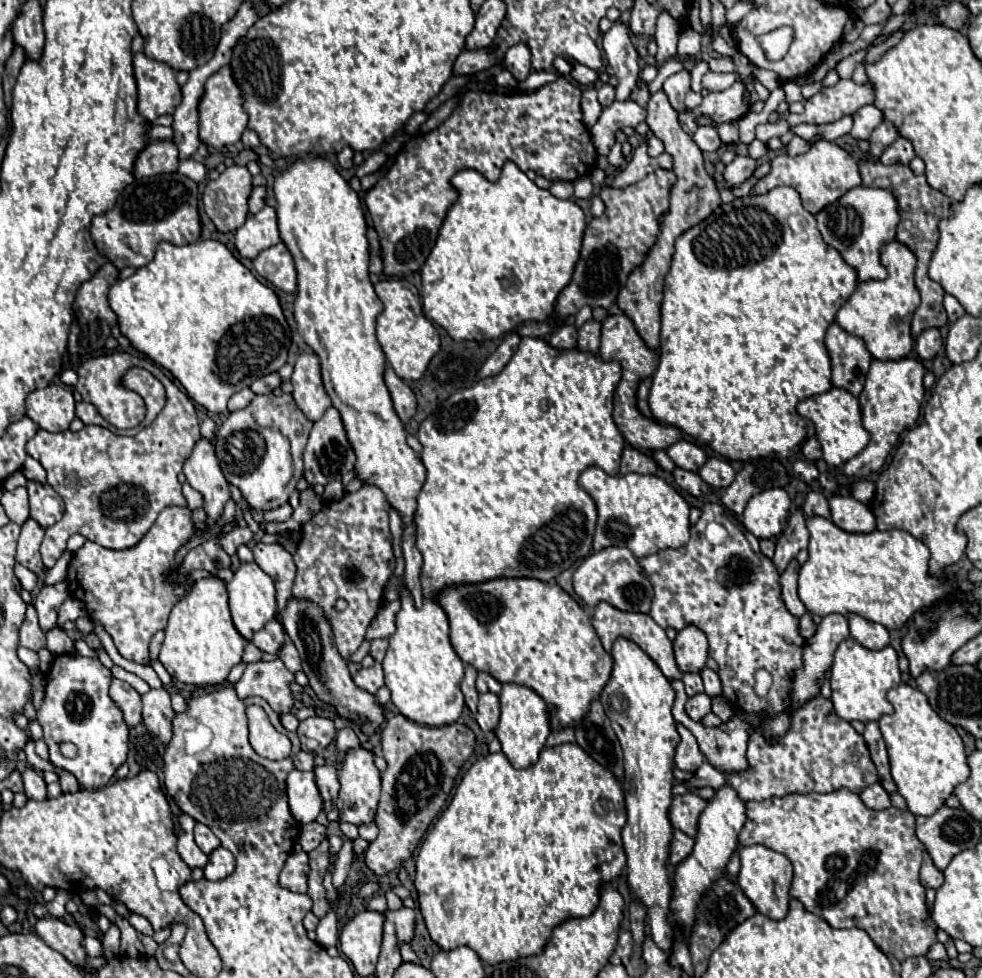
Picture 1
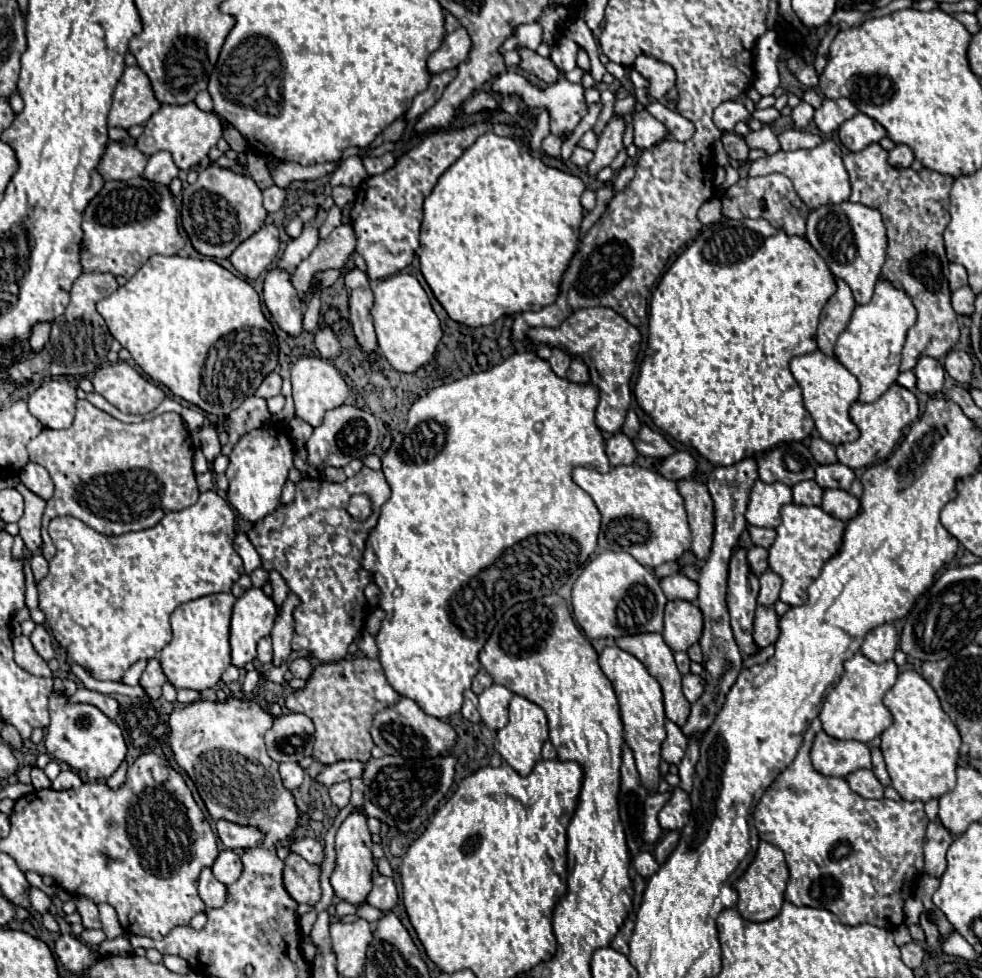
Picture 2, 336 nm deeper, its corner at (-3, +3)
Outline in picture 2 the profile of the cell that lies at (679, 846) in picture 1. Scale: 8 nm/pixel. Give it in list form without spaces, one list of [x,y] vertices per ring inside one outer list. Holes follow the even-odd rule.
[[[671,831],[671,833],[665,833],[657,847],[655,847],[655,859],[659,865],[663,865],[667,861],[667,857],[673,853],[673,849],[677,847],[677,841],[679,841],[679,833],[677,831]]]

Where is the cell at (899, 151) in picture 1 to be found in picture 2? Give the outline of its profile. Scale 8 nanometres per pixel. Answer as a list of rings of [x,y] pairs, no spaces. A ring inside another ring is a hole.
[[[895,145],[895,149],[889,151],[889,163],[897,169],[909,167],[913,163],[913,151],[907,145]]]

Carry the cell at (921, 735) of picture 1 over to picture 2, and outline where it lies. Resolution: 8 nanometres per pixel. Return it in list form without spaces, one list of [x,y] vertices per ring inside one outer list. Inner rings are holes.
[[[901,671],[897,683],[885,693],[883,705],[893,715],[893,723],[881,733],[881,751],[893,789],[905,801],[923,803],[949,793],[955,787],[961,735],[949,715],[941,709],[933,687],[917,671]]]

